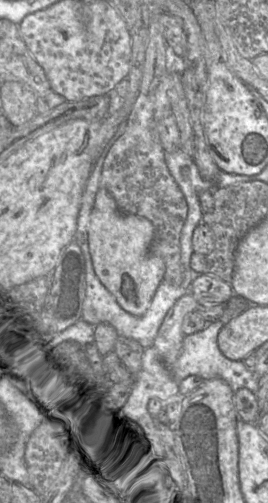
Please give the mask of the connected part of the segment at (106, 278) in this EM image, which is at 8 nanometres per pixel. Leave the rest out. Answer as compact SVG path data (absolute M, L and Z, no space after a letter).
M106 189L98 191L89 224L89 250L93 267L99 280L115 296L120 306L135 316L142 316L147 311L165 274L164 261L149 250L154 235L155 228L148 219L121 213Z

